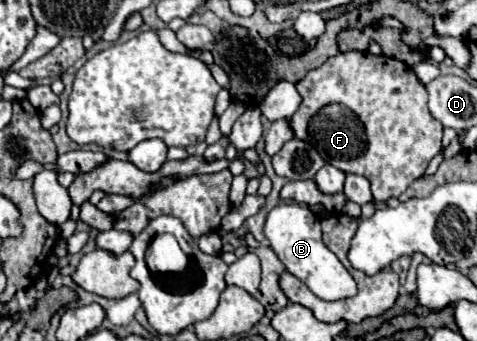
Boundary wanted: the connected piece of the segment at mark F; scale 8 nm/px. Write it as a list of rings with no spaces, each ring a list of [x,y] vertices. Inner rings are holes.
[[[340,52],[298,80],[296,90],[302,96],[302,104],[294,116],[288,118],[288,122],[292,122],[294,138],[312,144],[326,164],[370,180],[372,196],[378,202],[398,198],[424,174],[428,162],[442,150],[442,126],[428,114],[426,86],[408,64],[396,58],[374,56],[370,52]]]

